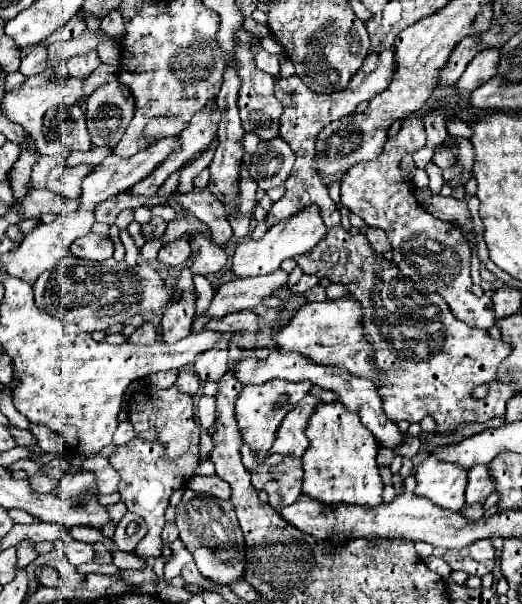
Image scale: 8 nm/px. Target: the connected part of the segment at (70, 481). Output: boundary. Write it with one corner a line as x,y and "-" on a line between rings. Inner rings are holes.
85,470
77,472
77,474
65,474
53,492
59,498
79,496
79,494
85,494
85,492
97,494
97,480
91,472
85,472

